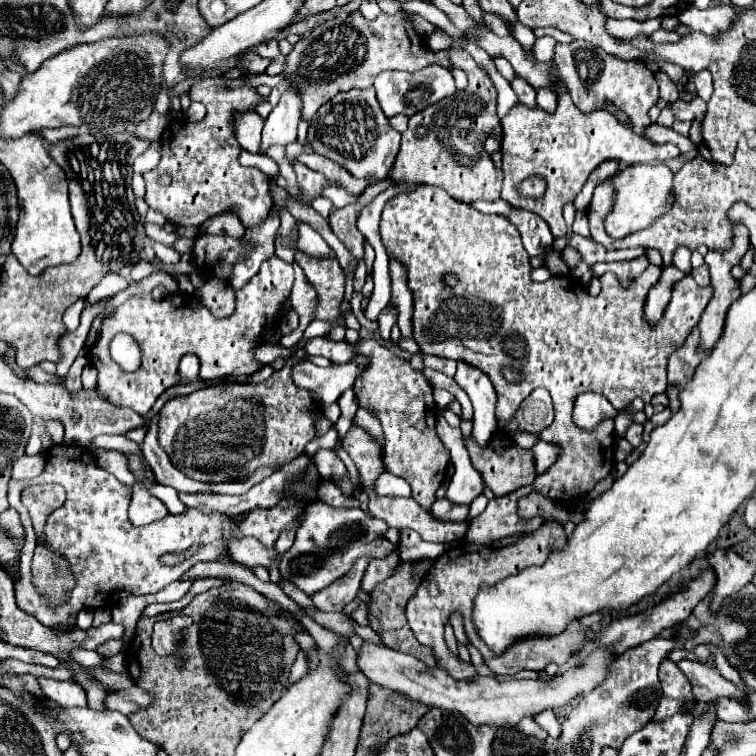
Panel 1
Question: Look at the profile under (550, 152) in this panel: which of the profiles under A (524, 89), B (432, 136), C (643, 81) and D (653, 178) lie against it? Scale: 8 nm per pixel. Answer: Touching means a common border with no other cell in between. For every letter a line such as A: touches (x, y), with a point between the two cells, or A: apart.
A: touches (526, 104)
B: touches (502, 183)
C: touches (578, 108)
D: touches (643, 163)

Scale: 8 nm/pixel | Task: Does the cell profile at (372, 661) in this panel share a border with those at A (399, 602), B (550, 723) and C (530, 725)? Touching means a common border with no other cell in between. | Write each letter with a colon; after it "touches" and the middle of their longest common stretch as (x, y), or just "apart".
A: touches (409, 654)
B: touches (543, 711)
C: touches (522, 719)

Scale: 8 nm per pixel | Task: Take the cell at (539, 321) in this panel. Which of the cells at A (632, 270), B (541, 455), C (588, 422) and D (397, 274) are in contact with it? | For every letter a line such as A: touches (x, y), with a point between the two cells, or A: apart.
A: touches (619, 279)
B: touches (556, 456)
C: touches (602, 420)
D: touches (409, 290)

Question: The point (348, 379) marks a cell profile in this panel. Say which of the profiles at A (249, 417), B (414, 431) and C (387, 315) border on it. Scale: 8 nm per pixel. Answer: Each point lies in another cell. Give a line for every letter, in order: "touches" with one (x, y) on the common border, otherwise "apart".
A: touches (299, 387)
B: touches (363, 369)
C: apart

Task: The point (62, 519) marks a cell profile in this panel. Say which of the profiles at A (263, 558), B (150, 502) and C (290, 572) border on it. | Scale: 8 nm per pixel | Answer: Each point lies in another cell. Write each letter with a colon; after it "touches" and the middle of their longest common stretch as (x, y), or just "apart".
A: touches (249, 536)
B: touches (129, 518)
C: touches (302, 518)

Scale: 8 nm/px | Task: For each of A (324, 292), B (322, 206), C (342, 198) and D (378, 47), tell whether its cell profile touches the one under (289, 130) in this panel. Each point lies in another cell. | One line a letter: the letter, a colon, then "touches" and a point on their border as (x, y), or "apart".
A: apart
B: apart
C: apart
D: touches (300, 95)

